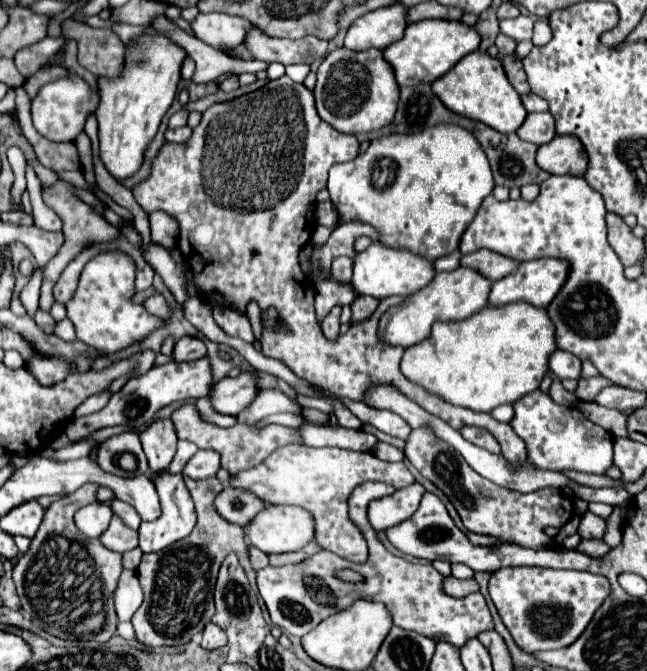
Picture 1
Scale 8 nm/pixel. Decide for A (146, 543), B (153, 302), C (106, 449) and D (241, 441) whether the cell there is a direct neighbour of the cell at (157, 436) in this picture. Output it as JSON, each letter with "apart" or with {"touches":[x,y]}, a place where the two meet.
{"A":{"touches":[159,471]},"B":"apart","C":{"touches":[144,451]},"D":{"touches":[175,428]}}

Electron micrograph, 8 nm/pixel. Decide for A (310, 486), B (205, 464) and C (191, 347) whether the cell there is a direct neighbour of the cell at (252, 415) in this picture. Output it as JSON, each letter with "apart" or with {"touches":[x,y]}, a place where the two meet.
{"A":"apart","B":"apart","C":"apart"}

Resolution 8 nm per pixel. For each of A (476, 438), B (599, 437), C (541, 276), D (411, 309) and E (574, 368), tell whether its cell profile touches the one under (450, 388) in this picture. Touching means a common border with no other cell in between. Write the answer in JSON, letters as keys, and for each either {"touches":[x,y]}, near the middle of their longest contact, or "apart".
{"A":"apart","B":{"touches":[525,395]},"C":{"touches":[517,302]},"D":{"touches":[446,321]},"E":{"touches":[548,360]}}

